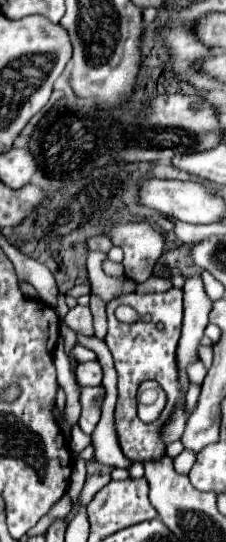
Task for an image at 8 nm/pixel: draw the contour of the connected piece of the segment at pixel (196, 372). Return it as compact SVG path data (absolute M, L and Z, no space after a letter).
M196 360L196 362L188 364L188 366L186 366L186 374L188 374L190 382L202 384L202 380L204 380L204 376L206 376L206 368L204 368L202 360Z

